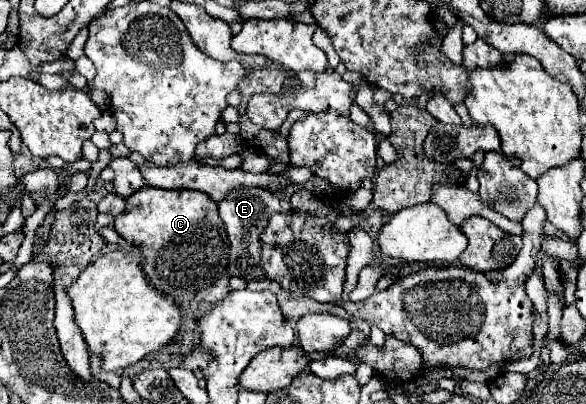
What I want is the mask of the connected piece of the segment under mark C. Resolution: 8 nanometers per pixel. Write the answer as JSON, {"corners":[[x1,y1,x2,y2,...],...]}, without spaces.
{"corners":[[144,186,126,198,126,212,114,218,114,230,142,250,142,268,150,284,178,304,214,284,228,266,228,236,216,202,194,190,162,190]]}

